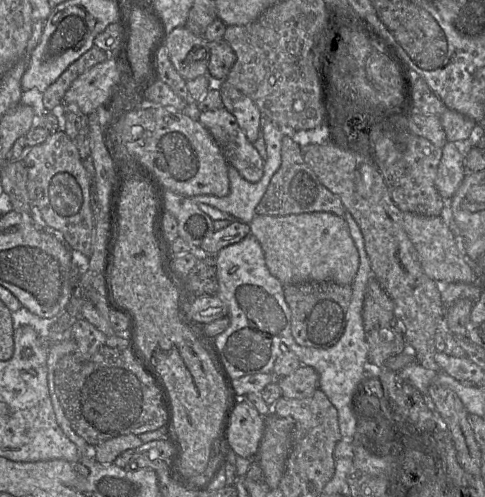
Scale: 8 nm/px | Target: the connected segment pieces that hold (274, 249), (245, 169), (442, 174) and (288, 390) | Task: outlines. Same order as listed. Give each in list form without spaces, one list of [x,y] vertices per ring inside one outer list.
[[[328,212],[287,216],[255,215],[249,223],[250,234],[260,243],[270,273],[283,286],[305,282],[334,282],[351,285],[358,268],[359,253],[347,221]]]
[[[224,108],[203,112],[199,122],[212,135],[228,165],[233,166],[248,182],[260,181],[265,161],[248,141],[231,113]]]
[[[447,142],[442,147],[435,186],[444,200],[450,200],[462,183],[466,170],[464,156],[467,152],[465,142]]]
[[[301,365],[290,375],[277,377],[276,382],[281,388],[282,397],[303,399],[312,396],[319,388],[319,375],[314,368]]]

